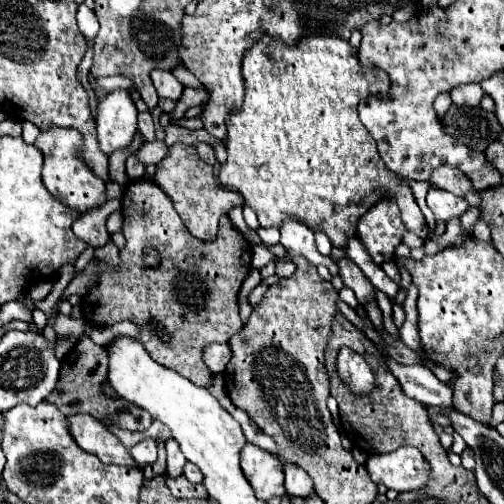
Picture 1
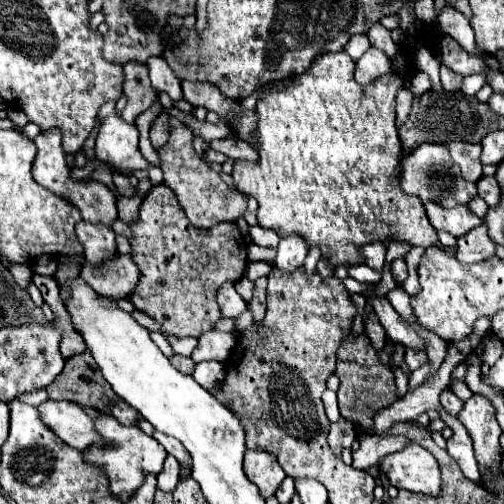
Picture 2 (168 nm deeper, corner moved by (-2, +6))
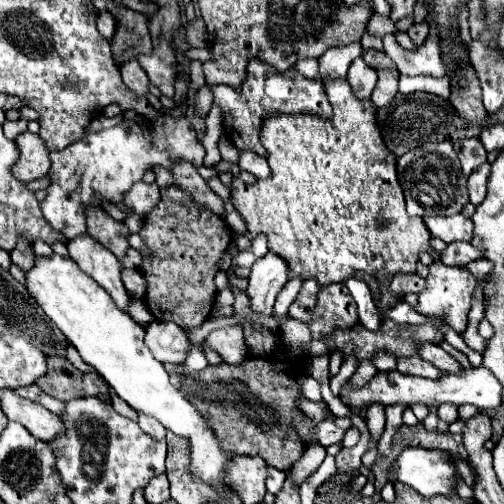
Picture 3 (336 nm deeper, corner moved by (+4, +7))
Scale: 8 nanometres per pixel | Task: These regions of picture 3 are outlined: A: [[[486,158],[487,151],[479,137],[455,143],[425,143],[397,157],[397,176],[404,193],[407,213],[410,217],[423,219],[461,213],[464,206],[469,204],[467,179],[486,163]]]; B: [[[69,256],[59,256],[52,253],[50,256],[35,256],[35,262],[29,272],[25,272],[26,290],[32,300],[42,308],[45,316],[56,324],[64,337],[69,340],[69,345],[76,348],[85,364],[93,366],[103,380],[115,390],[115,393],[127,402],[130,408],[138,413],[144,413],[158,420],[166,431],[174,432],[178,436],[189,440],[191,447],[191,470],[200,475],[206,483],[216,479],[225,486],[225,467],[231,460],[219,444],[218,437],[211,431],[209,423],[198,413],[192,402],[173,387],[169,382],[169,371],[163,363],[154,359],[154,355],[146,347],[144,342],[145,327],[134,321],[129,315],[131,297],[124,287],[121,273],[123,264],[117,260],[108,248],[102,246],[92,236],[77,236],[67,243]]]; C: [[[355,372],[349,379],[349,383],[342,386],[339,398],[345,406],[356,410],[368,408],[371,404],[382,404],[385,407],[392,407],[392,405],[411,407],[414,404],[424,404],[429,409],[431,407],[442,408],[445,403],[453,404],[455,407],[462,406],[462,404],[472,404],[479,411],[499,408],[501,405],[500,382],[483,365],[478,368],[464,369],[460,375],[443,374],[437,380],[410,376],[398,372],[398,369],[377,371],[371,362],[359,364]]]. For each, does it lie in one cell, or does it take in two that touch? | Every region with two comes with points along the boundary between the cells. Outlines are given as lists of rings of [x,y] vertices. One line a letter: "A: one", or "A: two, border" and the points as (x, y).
A: two, border (453, 143), (452, 147), (458, 158), (461, 171), (467, 178)
B: two, border (69, 255), (108, 294), (121, 311), (128, 313)
C: two, border (377, 371), (359, 387), (352, 388), (349, 382)

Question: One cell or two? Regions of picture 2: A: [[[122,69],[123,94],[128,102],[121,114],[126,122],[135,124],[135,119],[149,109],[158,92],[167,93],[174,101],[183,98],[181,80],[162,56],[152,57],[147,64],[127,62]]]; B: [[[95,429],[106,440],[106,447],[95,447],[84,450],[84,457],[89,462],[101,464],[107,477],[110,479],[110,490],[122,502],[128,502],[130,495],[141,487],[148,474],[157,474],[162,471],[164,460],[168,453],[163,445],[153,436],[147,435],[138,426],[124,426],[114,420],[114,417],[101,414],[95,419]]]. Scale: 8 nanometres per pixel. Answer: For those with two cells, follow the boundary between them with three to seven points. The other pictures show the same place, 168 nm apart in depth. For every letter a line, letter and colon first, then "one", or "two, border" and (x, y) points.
A: two, border (147, 64), (149, 81), (151, 87), (156, 92)
B: one

